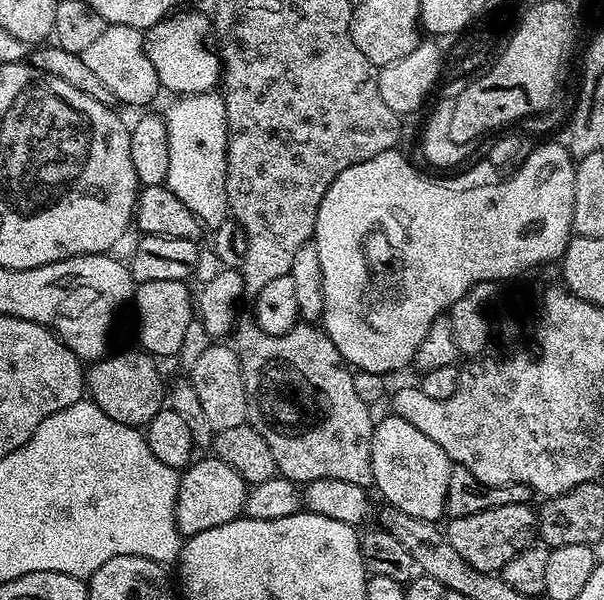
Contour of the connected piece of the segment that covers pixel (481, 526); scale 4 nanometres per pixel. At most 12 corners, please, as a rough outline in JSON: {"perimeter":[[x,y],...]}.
{"perimeter":[[509,504],[450,520],[446,537],[497,573],[535,541],[537,513]]}

